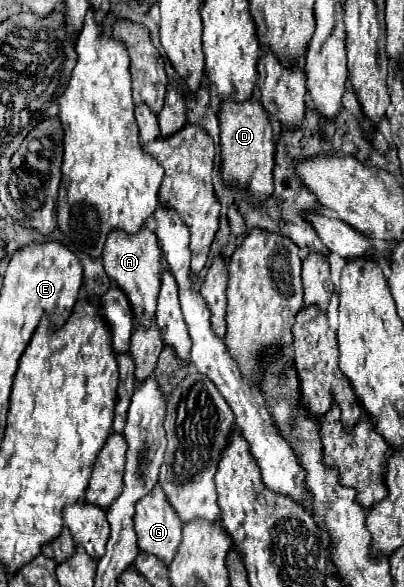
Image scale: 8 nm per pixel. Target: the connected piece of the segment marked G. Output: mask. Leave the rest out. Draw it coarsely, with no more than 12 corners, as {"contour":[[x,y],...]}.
{"contour":[[158,485],[136,503],[140,551],[172,563],[182,521]]}

